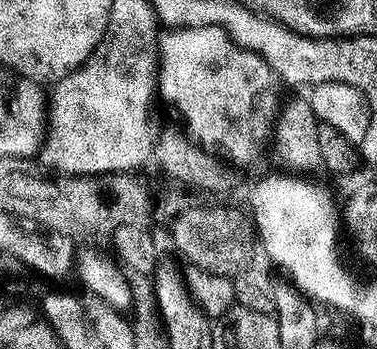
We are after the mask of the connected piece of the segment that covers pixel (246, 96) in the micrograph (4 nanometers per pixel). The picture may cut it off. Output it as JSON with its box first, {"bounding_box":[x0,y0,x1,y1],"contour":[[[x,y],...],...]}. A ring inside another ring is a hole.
{"bounding_box":[158,26,282,167],"contour":[[[182,26],[179,28],[168,28],[160,35],[160,56],[158,59],[158,94],[162,99],[165,98],[174,109],[180,113],[180,118],[184,121],[183,129],[186,131],[187,137],[191,141],[199,144],[203,149],[209,152],[215,152],[217,155],[229,158],[227,161],[233,167],[248,166],[260,153],[265,153],[266,147],[269,145],[270,139],[274,133],[276,124],[276,116],[280,113],[282,105],[282,97],[280,98],[280,89],[282,83],[277,78],[276,73],[270,68],[270,64],[266,64],[266,60],[260,54],[254,53],[252,50],[247,50],[244,46],[239,46],[232,41],[231,34],[220,26]]]}

